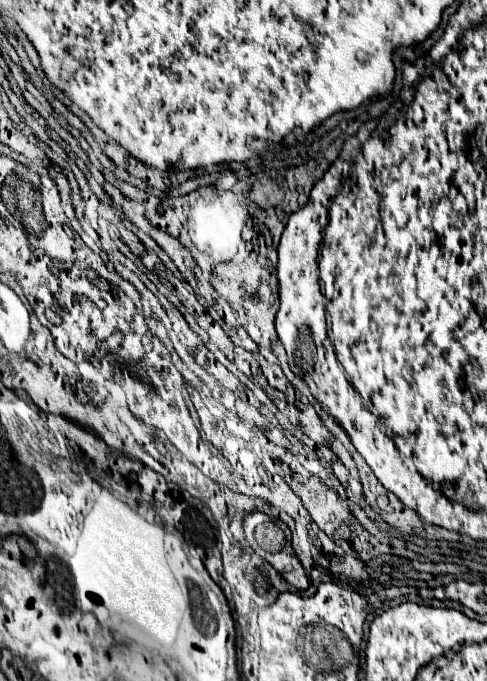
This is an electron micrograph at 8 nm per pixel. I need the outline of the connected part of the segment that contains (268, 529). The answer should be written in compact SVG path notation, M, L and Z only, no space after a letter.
M262 511L246 513L242 519L244 535L250 547L268 561L290 585L304 591L308 579L298 557L290 545L290 529L276 517L268 517Z

